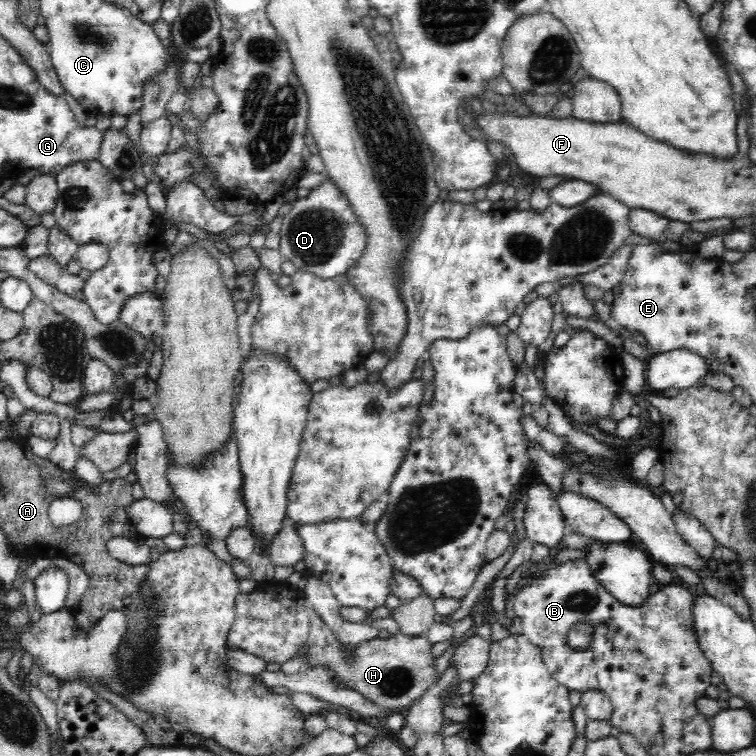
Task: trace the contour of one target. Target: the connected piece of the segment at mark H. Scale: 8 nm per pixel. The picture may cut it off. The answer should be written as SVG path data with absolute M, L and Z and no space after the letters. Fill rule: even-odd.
M260 582L250 593L238 593L235 598L235 621L228 633L226 640L228 650L241 648L248 654L253 654L264 660L266 664L275 662L284 664L287 660L301 656L310 669L324 667L332 673L330 681L334 681L340 687L348 687L358 692L366 700L384 708L387 712L399 713L409 704L416 703L425 694L427 688L435 683L434 658L430 654L430 643L425 635L406 636L402 633L390 635L381 639L360 642L358 646L341 644L332 631L316 615L305 595L299 593L285 582Z

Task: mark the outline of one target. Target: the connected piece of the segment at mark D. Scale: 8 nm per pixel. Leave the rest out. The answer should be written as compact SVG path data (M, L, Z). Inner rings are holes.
M330 177L322 185L313 188L308 196L303 199L297 199L294 202L290 213L283 217L279 235L281 239L279 251L282 260L290 260L298 271L311 272L316 277L327 279L344 276L348 268L352 267L356 260L360 259L367 247L366 227L355 216L350 201Z

